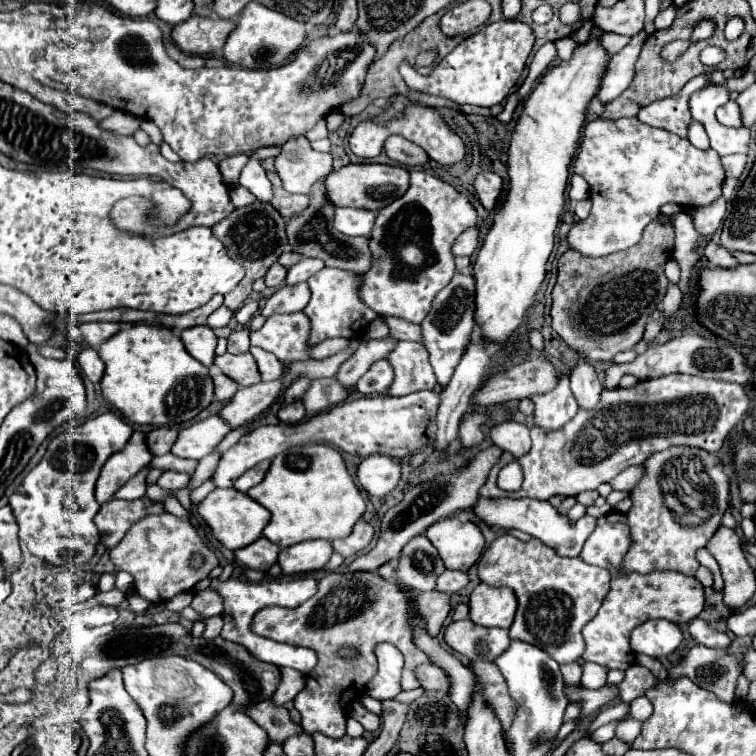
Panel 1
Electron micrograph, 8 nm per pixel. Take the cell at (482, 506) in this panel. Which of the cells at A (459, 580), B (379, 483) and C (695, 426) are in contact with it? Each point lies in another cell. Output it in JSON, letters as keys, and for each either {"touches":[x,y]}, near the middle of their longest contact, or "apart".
{"A":"apart","B":"apart","C":{"touches":[514,498]}}

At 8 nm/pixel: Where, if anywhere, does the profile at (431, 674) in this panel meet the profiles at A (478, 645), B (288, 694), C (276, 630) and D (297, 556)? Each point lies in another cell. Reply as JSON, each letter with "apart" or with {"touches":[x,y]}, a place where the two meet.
{"A":"apart","B":"apart","C":{"touches":[416,670]},"D":"apart"}

